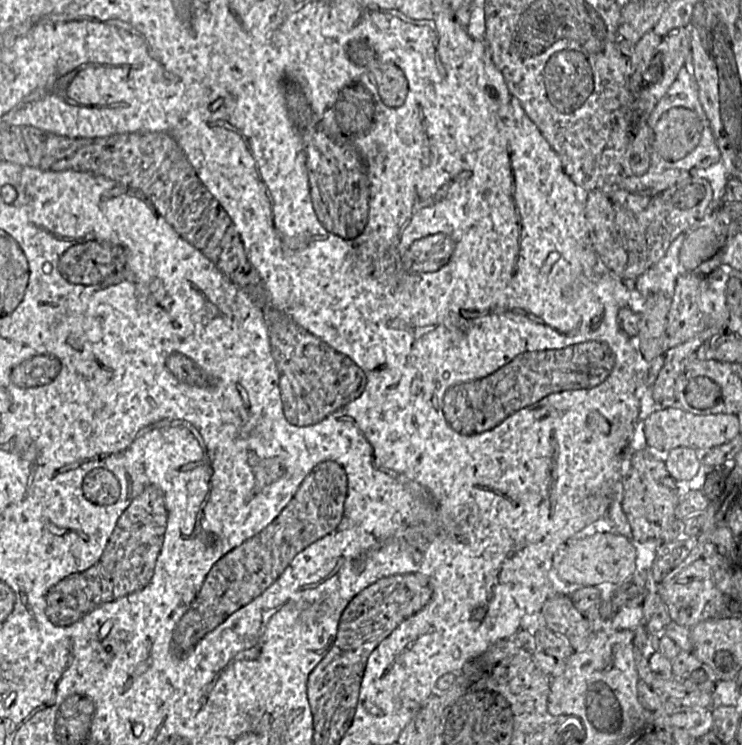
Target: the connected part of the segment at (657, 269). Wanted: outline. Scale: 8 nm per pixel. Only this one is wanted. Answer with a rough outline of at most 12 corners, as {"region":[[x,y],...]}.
{"region":[[687,232],[665,255],[636,278],[641,298],[662,293],[673,298],[686,271],[679,252]]}

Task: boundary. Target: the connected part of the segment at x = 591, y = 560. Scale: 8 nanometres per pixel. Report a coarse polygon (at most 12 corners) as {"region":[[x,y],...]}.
{"region":[[623,535],[569,538],[553,557],[562,581],[619,587],[635,572]]}

